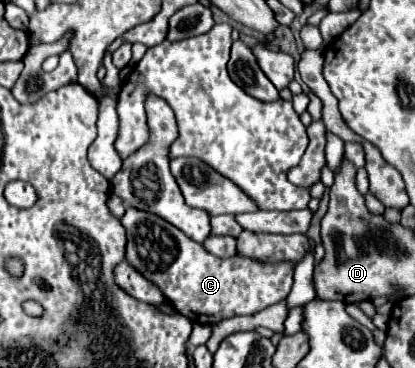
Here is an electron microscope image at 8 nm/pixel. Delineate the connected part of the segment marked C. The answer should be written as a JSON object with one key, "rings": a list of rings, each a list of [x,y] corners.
{"rings":[[[132,207],[126,209],[122,223],[128,235],[126,261],[154,281],[174,309],[192,323],[214,325],[228,317],[258,313],[268,305],[276,305],[276,301],[284,301],[292,289],[296,267],[292,261],[278,261],[272,265],[240,255],[224,259],[212,257],[212,253],[206,253],[200,243],[186,237],[172,223]]]}

